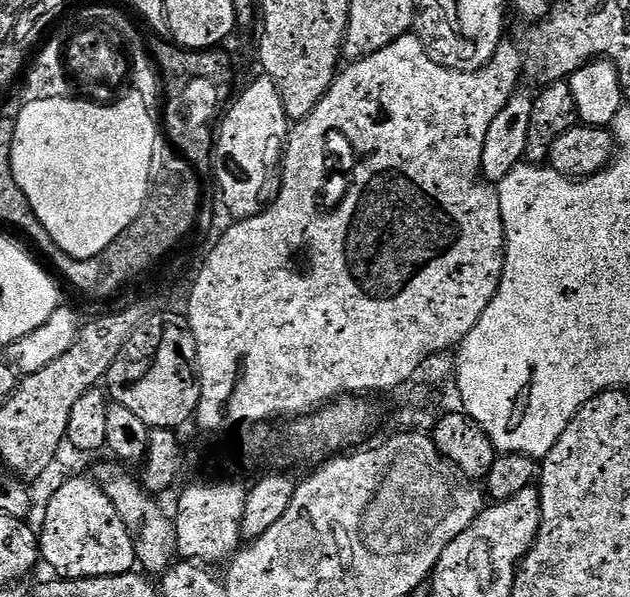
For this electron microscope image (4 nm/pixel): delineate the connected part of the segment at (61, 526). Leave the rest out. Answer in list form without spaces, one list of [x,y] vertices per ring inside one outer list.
[[[72,478],[56,491],[47,506],[47,518],[39,535],[39,556],[67,580],[118,576],[134,571],[137,555],[123,518],[111,506],[111,498],[96,479]]]

